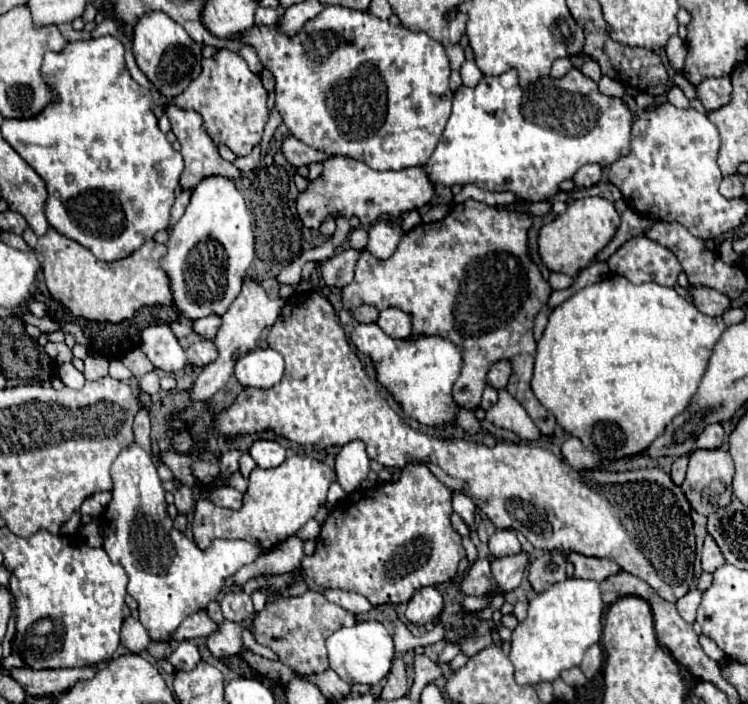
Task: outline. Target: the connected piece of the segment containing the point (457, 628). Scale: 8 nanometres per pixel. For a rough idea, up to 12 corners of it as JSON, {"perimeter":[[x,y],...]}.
{"perimeter":[[448,602],[444,640],[468,658],[488,648],[502,624]]}

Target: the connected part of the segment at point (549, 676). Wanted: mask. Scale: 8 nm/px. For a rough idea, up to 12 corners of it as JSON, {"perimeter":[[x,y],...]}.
{"perimeter":[[566,578],[512,632],[518,684],[552,682],[602,638],[598,580]]}

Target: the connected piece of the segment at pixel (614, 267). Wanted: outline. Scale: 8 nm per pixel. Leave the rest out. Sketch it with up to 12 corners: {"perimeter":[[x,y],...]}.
{"perimeter":[[636,236],[610,258],[634,284],[676,286],[682,266],[658,242]]}

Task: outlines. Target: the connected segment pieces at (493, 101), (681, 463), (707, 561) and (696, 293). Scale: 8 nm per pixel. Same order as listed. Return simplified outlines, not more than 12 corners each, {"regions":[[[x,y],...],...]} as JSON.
{"regions":[[[572,68],[454,94],[424,170],[528,202],[628,154],[628,106]],[[688,456],[674,460],[670,476],[678,486],[684,482]],[[710,536],[702,548],[702,570],[714,572],[726,564]],[[688,288],[694,306],[722,316],[732,300],[712,288]]]}

